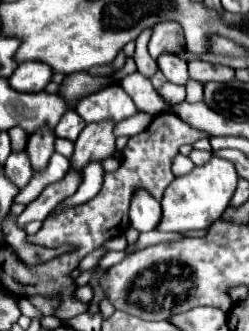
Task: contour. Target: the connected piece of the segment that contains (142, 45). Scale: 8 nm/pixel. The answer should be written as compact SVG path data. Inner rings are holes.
M147 28L147 32L141 32L141 36L137 38L137 48L135 48L135 62L137 62L137 70L145 76L151 78L159 68L157 62L149 56L147 52L147 42L151 38L151 28Z

